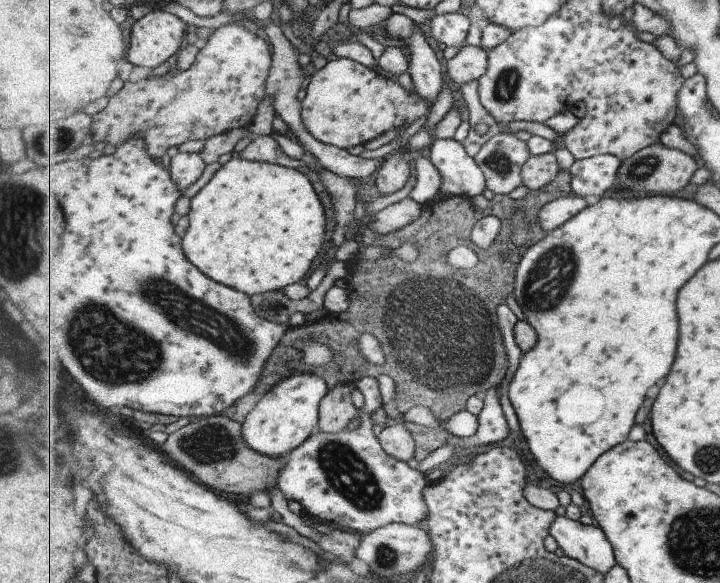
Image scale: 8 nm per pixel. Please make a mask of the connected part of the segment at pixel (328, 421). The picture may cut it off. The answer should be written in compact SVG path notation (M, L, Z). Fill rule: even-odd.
M337 384L333 390L322 400L319 412L319 426L317 431L325 432L325 434L337 434L347 430L349 422L359 418L359 410L355 408L353 400L351 400L351 392L353 392L356 384Z

